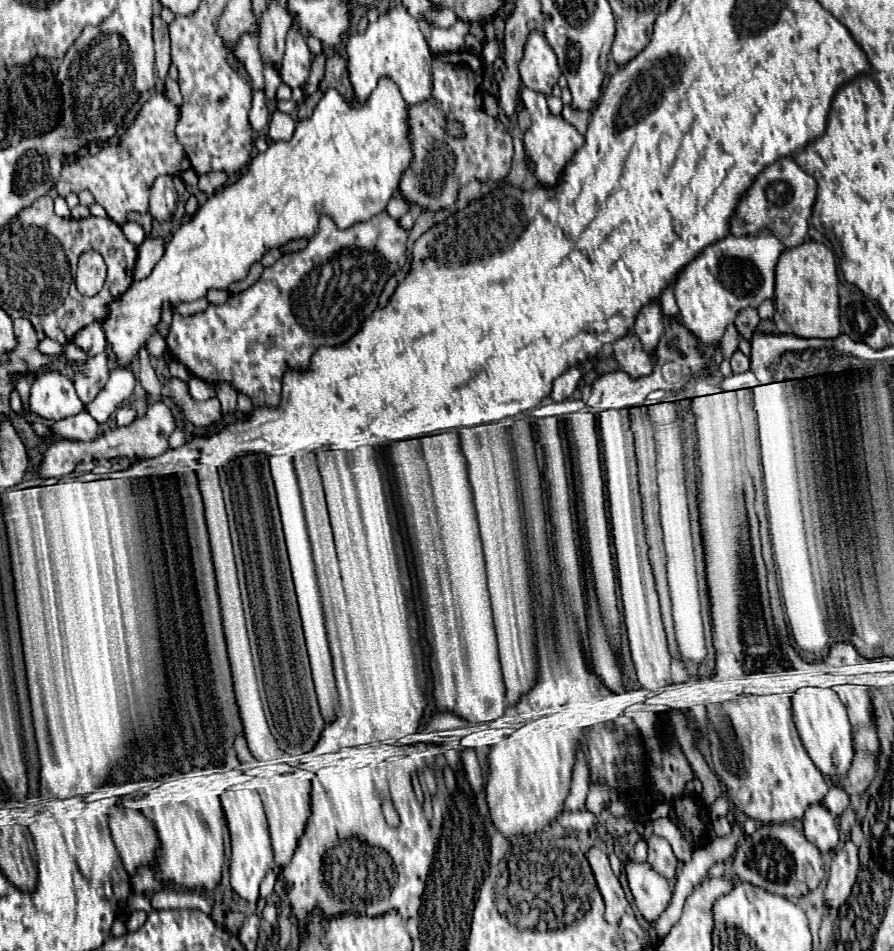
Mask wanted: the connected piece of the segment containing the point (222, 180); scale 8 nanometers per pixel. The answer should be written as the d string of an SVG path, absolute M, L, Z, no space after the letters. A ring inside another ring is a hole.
M209 173L209 175L203 175L203 177L199 177L199 191L211 195L215 189L223 187L227 183L227 179L229 177L225 173ZM201 183L205 183L205 185L201 185Z

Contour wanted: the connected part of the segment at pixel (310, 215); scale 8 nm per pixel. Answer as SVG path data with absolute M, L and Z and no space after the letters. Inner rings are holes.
M389 77L379 79L377 89L365 103L349 103L337 89L327 89L313 115L297 123L289 141L271 143L265 153L259 153L251 161L249 171L239 181L209 197L197 213L175 231L165 247L165 255L159 259L151 275L143 281L133 281L119 301L111 303L103 329L117 361L121 365L131 363L139 347L145 345L147 337L155 331L165 301L171 301L171 305L195 301L205 297L211 287L227 289L233 281L245 279L249 267L255 261L261 261L269 249L281 247L291 239L313 237L321 213L329 215L339 229L347 229L359 221L369 221L381 213L397 193L407 165L411 165L411 127L407 125L407 113L409 107L403 101L399 87Z

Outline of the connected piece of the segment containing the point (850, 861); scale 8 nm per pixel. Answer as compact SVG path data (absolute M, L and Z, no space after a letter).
M849 841L843 845L843 849L835 853L829 869L829 879L825 887L825 907L831 915L835 915L839 907L849 899L857 871L859 871L857 847Z

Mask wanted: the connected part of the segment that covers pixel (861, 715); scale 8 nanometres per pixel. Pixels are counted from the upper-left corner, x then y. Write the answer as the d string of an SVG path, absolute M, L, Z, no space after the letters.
M839 685L833 687L833 691L839 695L843 705L847 707L853 731L859 731L861 727L873 725L873 705L869 687L863 685Z

